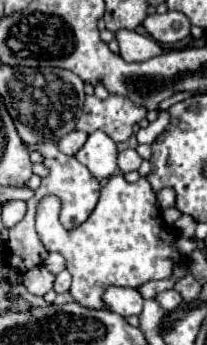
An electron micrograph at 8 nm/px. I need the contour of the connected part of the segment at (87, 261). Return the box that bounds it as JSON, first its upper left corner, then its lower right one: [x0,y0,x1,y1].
[37,174,187,308]

